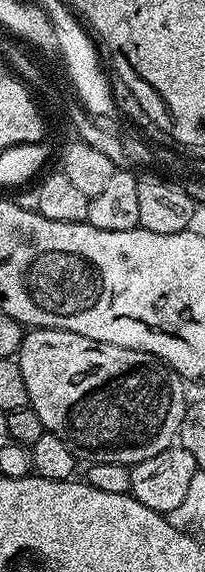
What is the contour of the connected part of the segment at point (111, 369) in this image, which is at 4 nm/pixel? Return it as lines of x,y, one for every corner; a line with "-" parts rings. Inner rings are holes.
32,328
23,337
17,353
17,359
21,366
21,375
25,377
25,390
29,390
29,406
37,414
37,418
41,418
44,429
57,434
57,438
61,438
61,442
65,442
65,446
69,446
69,450
73,450
73,454
80,461
87,464
121,462
128,466
134,466
145,462
145,458
153,458
153,454
161,454
161,450
172,447
176,443
179,435
179,427
189,407
187,392
183,389
185,387
185,381
183,377
176,374
173,369
167,367
156,356
151,356
147,352
129,350
125,346
113,346
105,342
93,342
93,338
85,338
85,334
73,334
69,330

